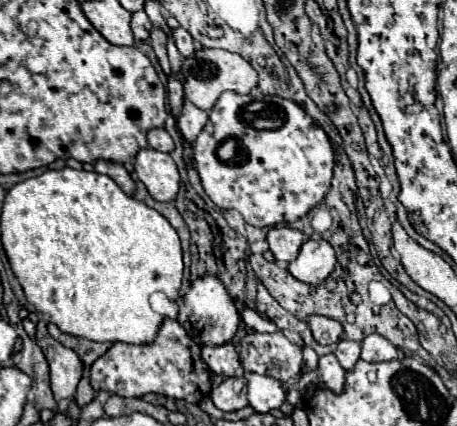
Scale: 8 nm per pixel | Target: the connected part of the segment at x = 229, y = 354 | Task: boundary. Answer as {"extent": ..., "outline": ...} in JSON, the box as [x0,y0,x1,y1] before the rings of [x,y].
{"extent":[202,343,240,377],"outline":[[[232,343],[224,345],[202,345],[202,361],[208,365],[210,371],[222,375],[222,377],[234,377],[240,369],[238,353]]]}

